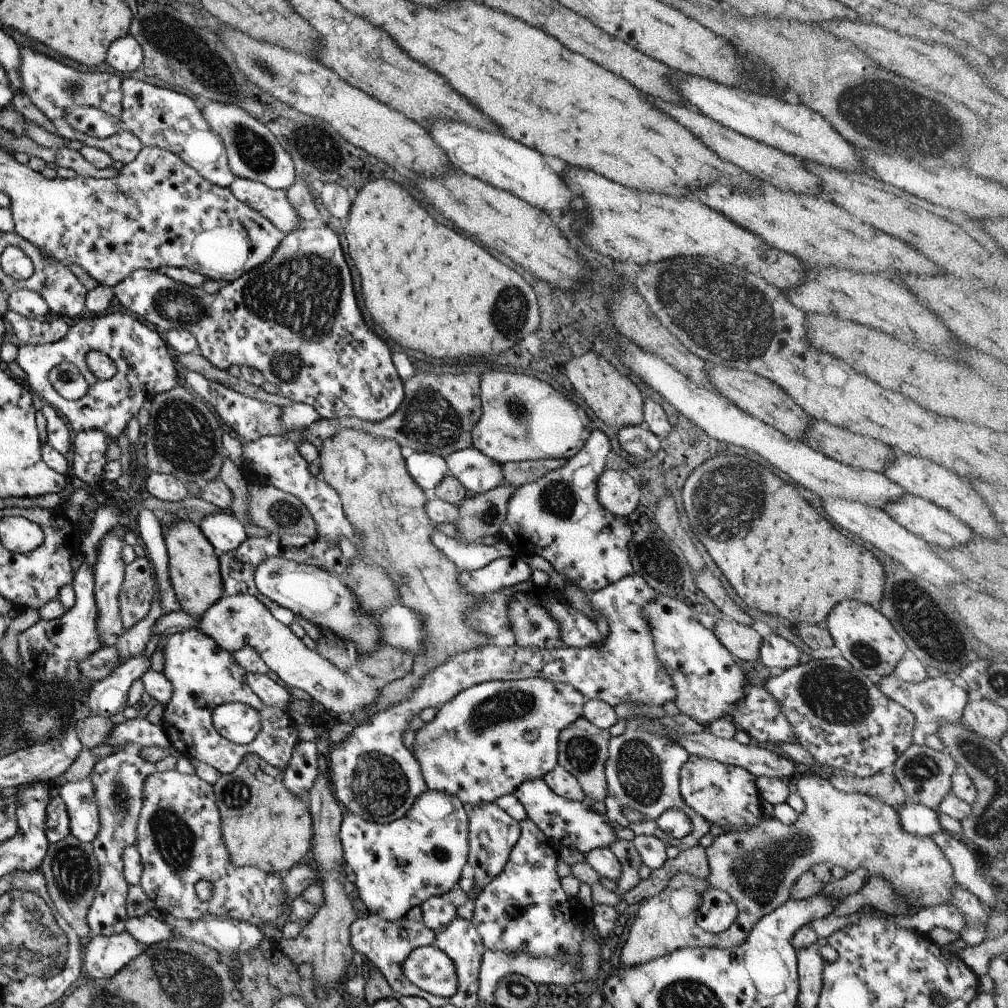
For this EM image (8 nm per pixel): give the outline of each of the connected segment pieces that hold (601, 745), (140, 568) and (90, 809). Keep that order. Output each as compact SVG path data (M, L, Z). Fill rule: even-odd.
M578 717L558 734L556 765L561 766L561 769L577 780L588 801L605 800L607 786L603 770L608 757L608 738L607 729L599 730L582 717Z
M146 557L135 558L124 566L124 578L117 594L117 612L124 629L145 618L155 591L152 565Z
M89 776L82 780L59 780L59 794L67 816L69 831L79 842L91 843L99 830L99 812Z

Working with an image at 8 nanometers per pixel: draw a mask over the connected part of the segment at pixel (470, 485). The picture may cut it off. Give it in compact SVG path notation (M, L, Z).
M474 447L465 448L444 459L450 476L465 488L468 495L479 495L503 484L500 466Z

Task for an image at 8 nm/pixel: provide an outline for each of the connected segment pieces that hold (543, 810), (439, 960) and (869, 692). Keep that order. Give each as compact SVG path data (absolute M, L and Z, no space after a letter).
M542 778L523 782L512 794L515 794L517 800L523 804L527 819L539 828L553 846L558 847L563 840L565 848L575 848L585 855L595 848L608 848L617 839L605 815L593 812L585 799L581 802L573 802L557 796L549 790Z
M436 947L411 950L400 964L399 972L407 982L435 997L445 998L455 994L457 982L453 962Z
M826 655L824 659L804 659L798 665L785 669L779 676L768 678L763 688L778 702L782 714L785 715L786 721L790 724L790 728L793 731L795 742L799 742L804 750L809 752L818 766L822 765L824 768L827 766L827 769L830 767L839 768L839 770L845 770L845 772L849 772L849 774L867 778L873 776L875 773L879 773L880 770L887 768L887 766L893 765L897 757L911 746L914 723L913 715L900 704L888 699L861 671L854 669L849 662L841 656L830 658Z

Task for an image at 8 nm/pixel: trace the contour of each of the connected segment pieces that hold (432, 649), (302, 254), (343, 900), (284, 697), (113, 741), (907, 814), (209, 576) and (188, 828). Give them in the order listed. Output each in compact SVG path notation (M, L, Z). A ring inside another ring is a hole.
M347 428L325 439L317 450L320 469L319 477L324 482L327 482L327 486L331 486L335 490L347 522L359 534L361 542L356 547L359 550L357 559L362 561L363 564L377 564L377 566L381 566L385 570L385 574L397 584L398 602L417 612L417 616L423 620L423 634L425 634L425 654L419 654L419 656L412 658L413 668L411 672L405 674L403 678L383 686L377 700L373 704L369 704L369 706L364 706L361 712L350 717L340 718L335 726L331 726L327 730L329 743L331 743L345 740L351 734L357 720L363 720L365 716L373 716L375 712L381 712L381 710L385 710L389 706L395 706L397 702L409 698L411 696L409 692L419 684L421 676L431 672L435 666L443 664L449 656L484 645L487 638L481 632L479 634L473 632L463 622L463 612L469 610L471 606L477 606L481 596L473 596L473 594L465 592L459 586L457 576L460 571L429 540L429 536L431 536L431 532L435 528L434 524L427 518L427 514L425 514L425 494L419 490L419 486L416 486L411 476L407 473L404 459L400 454L400 447L392 439L372 436L361 430Z
M328 227L289 231L281 240L276 252L270 256L270 260L267 260L255 269L245 272L240 278L232 282L221 284L221 287L219 287L218 292L215 292L215 294L206 294L202 291L201 287L183 286L171 281L167 276L161 275L158 271L146 269L133 270L127 278L119 282L116 286L113 286L111 292L123 308L127 308L129 312L141 316L148 326L165 331L176 329L189 332L197 342L197 352L200 356L203 356L206 361L218 370L227 370L231 365L238 367L244 365L255 368L263 374L265 381L279 387L279 394L282 397L287 398L292 403L304 403L311 406L317 412L320 419L331 420L356 417L358 420L366 422L381 422L390 415L393 415L393 412L403 402L403 383L401 383L393 367L389 348L387 348L387 344L375 332L371 332L367 328L367 324L365 324L359 308L357 308L357 300L355 300L355 294L353 294L353 288L351 288L351 274L349 274L349 268L343 262L341 246L339 246L337 236Z
M318 774L309 790L308 812L311 820L312 843L310 851L315 861L317 885L322 889L323 904L317 908L313 917L303 923L303 930L295 936L295 939L279 940L277 946L288 960L295 964L311 964L312 974L315 974L315 982L319 984L315 990L317 998L323 998L321 988L332 988L334 983L341 982L347 973L347 966L351 962L353 952L349 943L349 926L357 919L355 908L351 904L351 898L345 894L342 881L345 880L347 867L343 860L343 850L339 841L341 808L329 788L327 775Z
M247 671L245 674L245 686L249 686L249 690L265 706L275 706L275 708L286 710L292 700L285 688L281 688L277 682L273 682L263 674Z
M136 718L113 725L107 734L105 745L122 747L128 743L139 744L141 747L167 748L170 746L163 730L157 724L153 725L148 718Z
M907 799L895 809L899 824L909 834L929 837L942 830L937 821L937 814L925 805Z
M177 520L161 532L167 552L169 584L182 612L200 617L205 610L222 598L223 584L219 575L218 557L201 534L197 523Z
M171 770L168 772L155 772L154 774L149 775L145 782L143 782L143 802L136 823L136 843L134 846L137 848L137 852L139 852L142 867L138 886L143 890L145 897L150 901L151 907L165 916L170 915L174 918L189 921L197 920L197 918L209 914L209 916L215 916L216 918L226 917L227 919L247 922L248 924L256 925L257 927L263 926L263 924L266 923L269 924L269 926L281 928L285 922L288 922L292 918L289 910L283 910L283 902L285 902L285 892L283 892L283 888L281 888L283 874L265 874L265 872L261 872L261 870L258 870L255 866L241 868L233 866L227 858L227 852L223 840L221 840L221 824L219 824L219 822L219 812L217 810L215 796L213 796L212 786L205 784L205 782L200 780L195 774L185 775L176 772L175 770ZM199 880L209 880L209 884L213 886L213 888L211 888L211 898L209 898L207 902L201 902L201 900L195 896L194 887Z

